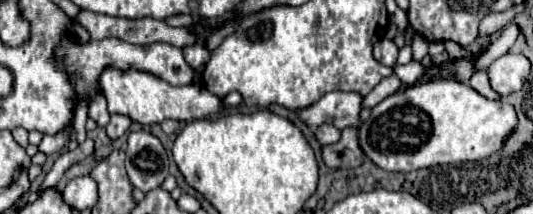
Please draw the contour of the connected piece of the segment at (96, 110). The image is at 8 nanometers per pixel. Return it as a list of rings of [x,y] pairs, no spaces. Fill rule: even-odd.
[[[97,95],[97,97],[93,99],[93,103],[89,105],[89,117],[95,119],[99,127],[105,127],[105,125],[109,123],[109,117],[111,117],[111,115],[109,115],[109,111],[107,111],[107,101],[105,101],[103,95]]]

